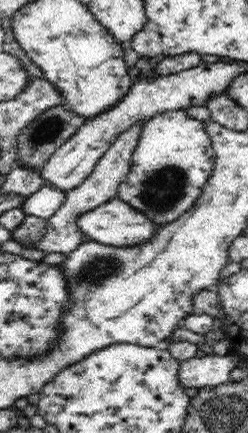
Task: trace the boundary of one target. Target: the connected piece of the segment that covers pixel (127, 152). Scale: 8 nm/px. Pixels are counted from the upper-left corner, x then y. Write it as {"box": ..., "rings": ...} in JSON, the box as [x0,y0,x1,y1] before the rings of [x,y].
{"box":[23,120,145,254],"rings":[[[141,120],[131,124],[129,129],[119,134],[119,137],[109,146],[109,150],[100,157],[95,170],[85,179],[79,186],[72,191],[67,192],[65,202],[56,213],[48,220],[48,231],[43,239],[39,239],[39,243],[23,244],[27,248],[40,249],[46,253],[65,253],[69,254],[79,244],[83,243],[85,234],[80,231],[77,220],[83,216],[85,211],[91,211],[93,207],[99,204],[113,200],[118,195],[119,183],[127,177],[131,168],[132,156],[135,152],[135,145],[139,143],[139,133],[141,125],[145,120]]]}

